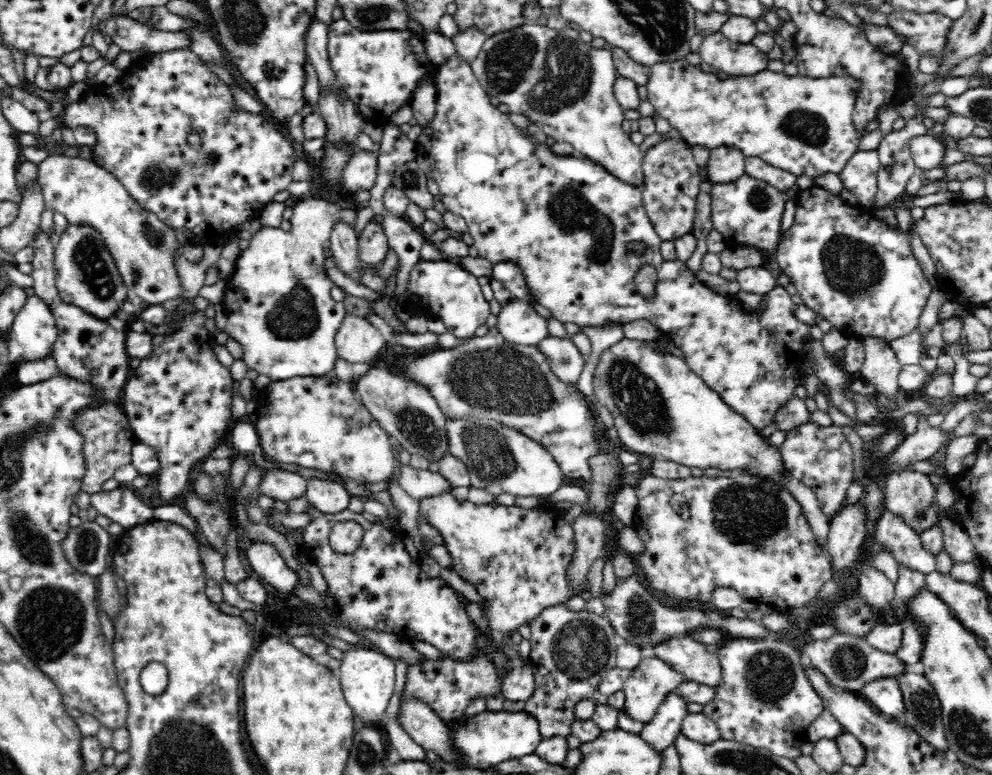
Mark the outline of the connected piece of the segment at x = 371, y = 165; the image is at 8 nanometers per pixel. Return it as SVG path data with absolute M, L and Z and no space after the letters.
M371 150L354 152L341 171L347 193L372 188L377 179L377 153Z

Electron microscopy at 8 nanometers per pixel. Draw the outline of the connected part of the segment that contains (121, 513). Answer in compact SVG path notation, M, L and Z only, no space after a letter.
M129 485L118 487L116 490L104 490L91 494L91 506L99 515L105 516L122 528L129 528L154 520L152 509L138 497Z

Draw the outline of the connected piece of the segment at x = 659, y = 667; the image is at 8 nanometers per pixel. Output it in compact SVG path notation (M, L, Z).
M645 654L624 683L622 691L626 700L623 708L630 717L649 723L664 698L682 683L681 672L662 658Z

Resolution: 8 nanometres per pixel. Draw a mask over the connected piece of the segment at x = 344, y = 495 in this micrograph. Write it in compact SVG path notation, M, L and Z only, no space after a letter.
M317 477L306 478L304 496L314 508L328 515L336 515L347 508L352 495L342 483Z

